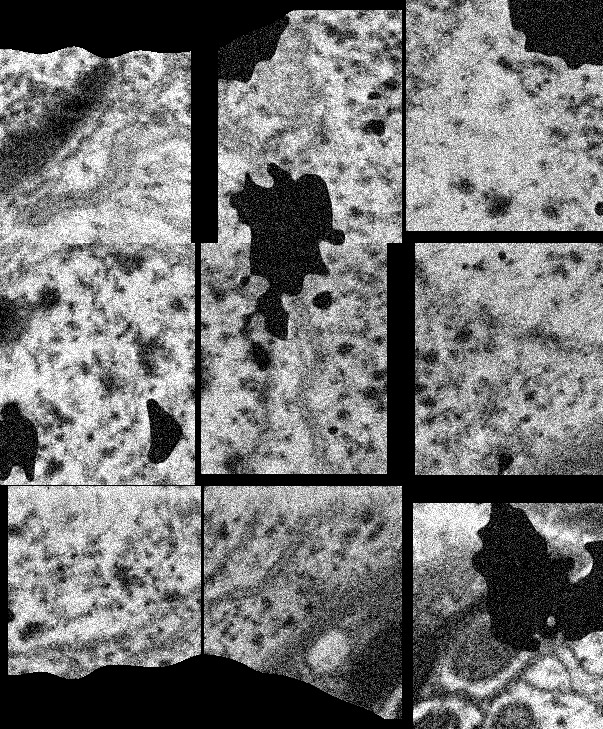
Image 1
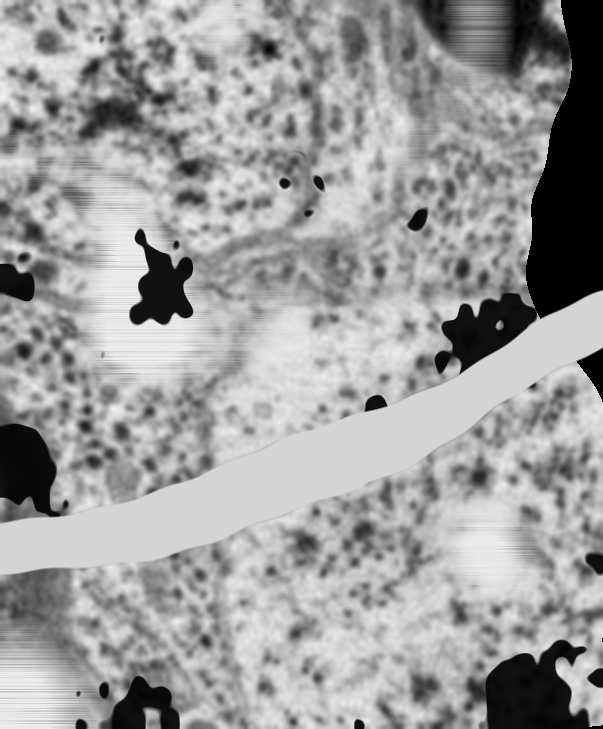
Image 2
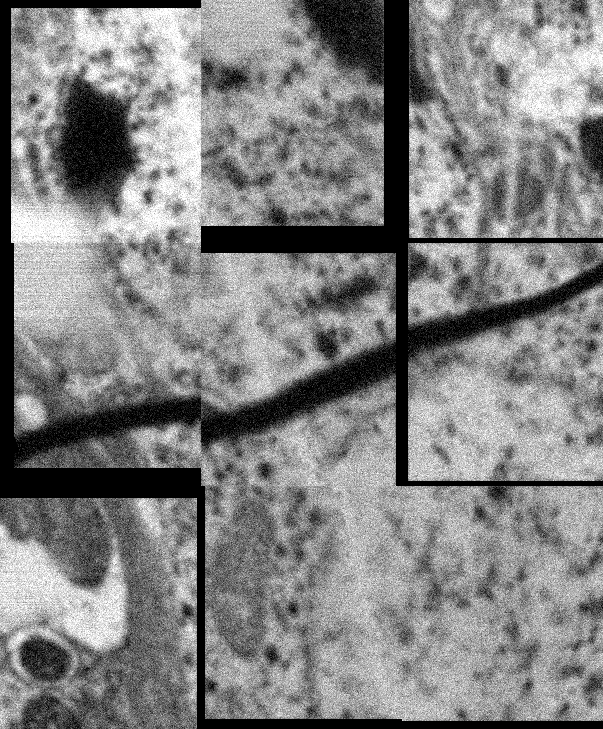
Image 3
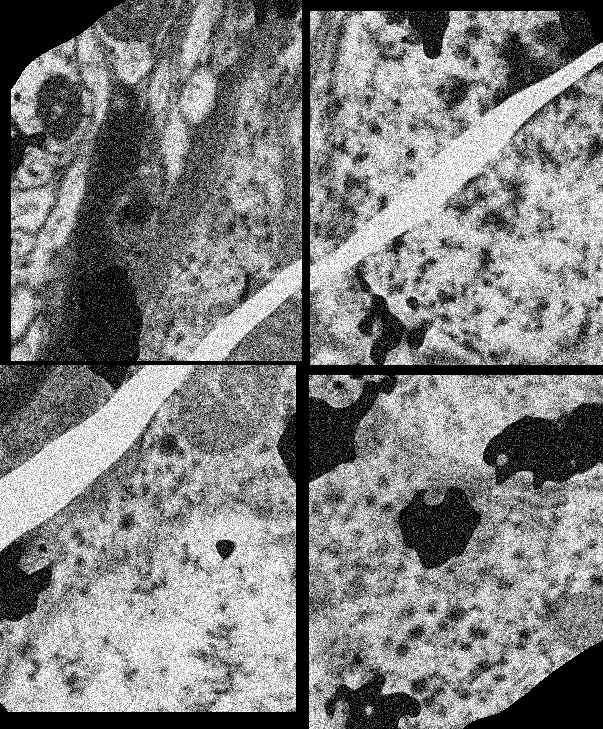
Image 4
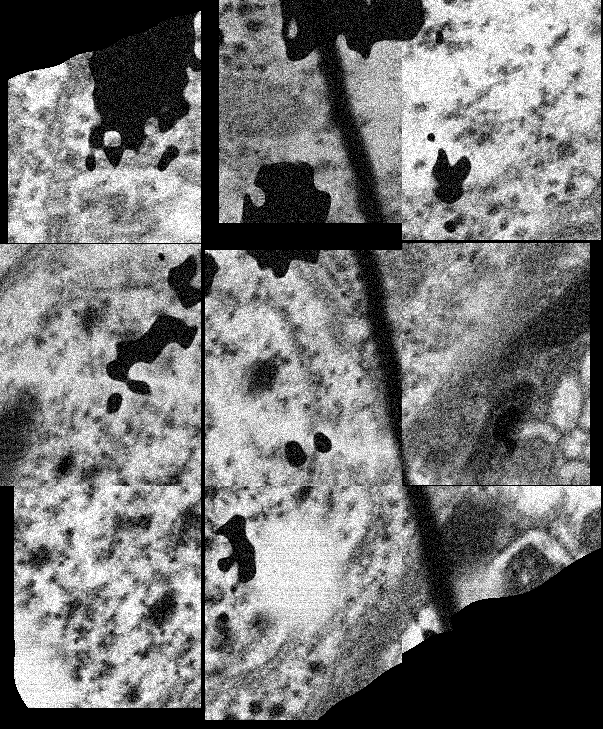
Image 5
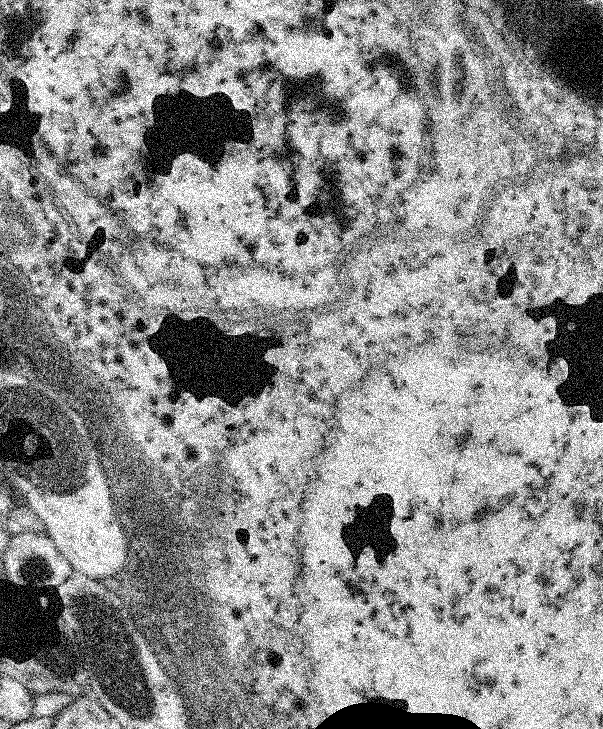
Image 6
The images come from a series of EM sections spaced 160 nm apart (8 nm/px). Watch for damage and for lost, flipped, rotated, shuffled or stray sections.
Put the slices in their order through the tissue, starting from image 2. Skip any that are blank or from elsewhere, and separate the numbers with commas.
2, 3, 6, 1, 5, 4

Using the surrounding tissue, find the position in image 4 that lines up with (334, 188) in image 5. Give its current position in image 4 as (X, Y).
(373, 466)

